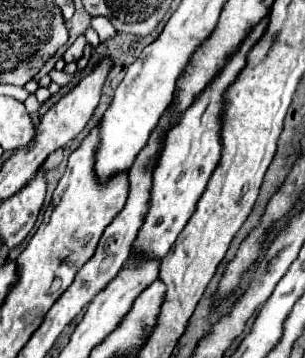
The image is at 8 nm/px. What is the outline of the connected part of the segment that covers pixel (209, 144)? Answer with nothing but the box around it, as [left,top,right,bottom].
[133,19,267,259]

